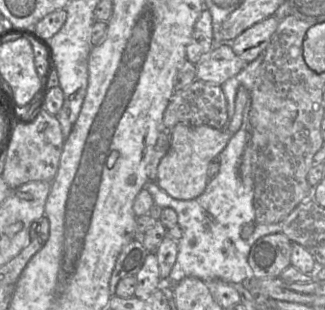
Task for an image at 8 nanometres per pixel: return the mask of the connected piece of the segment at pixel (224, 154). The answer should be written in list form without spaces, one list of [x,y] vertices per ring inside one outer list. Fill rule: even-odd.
[[[249,99],[249,101],[246,103],[246,106],[245,106],[245,109],[244,109],[244,112],[243,112],[243,120],[242,120],[242,124],[241,124],[240,129],[231,137],[231,139],[229,140],[226,147],[223,149],[223,151],[219,155],[220,168],[219,168],[218,174],[215,177],[213,177],[212,179],[209,180],[204,192],[200,196],[198,196],[195,199],[191,199],[191,200],[179,200],[179,199],[175,199],[175,198],[172,198],[171,196],[169,196],[165,191],[163,191],[156,184],[155,181],[148,181],[144,185],[143,189],[147,190],[150,193],[155,205],[157,205],[161,208],[172,208],[177,213],[178,225],[180,226],[180,228],[182,230],[182,237],[177,242],[177,244],[178,244],[178,254],[177,254],[175,264],[174,264],[171,272],[169,273],[169,276],[168,276],[167,280],[162,280],[162,281],[170,281],[171,283],[176,284],[185,277],[195,277],[195,278],[200,278],[203,281],[223,280],[223,281],[226,281],[226,282],[229,282],[229,283],[247,283],[248,280],[251,278],[250,277],[250,267],[248,265],[248,255],[249,255],[251,247],[254,245],[254,243],[258,239],[260,239],[260,238],[262,238],[266,235],[270,235],[270,234],[274,234],[274,233],[281,233],[281,231],[282,231],[282,224],[281,223],[261,224],[261,223],[256,222],[256,214],[255,214],[254,205],[253,205],[254,180],[253,180],[253,178],[242,179],[240,177],[240,174],[239,174],[239,168],[240,168],[240,165],[241,165],[242,156],[243,156],[245,147],[246,147],[246,145],[248,143],[248,140],[249,140],[249,112],[250,112],[250,107],[251,107],[251,101]],[[249,223],[254,223],[254,231],[248,239],[242,239],[241,230],[245,225],[247,225]]]

